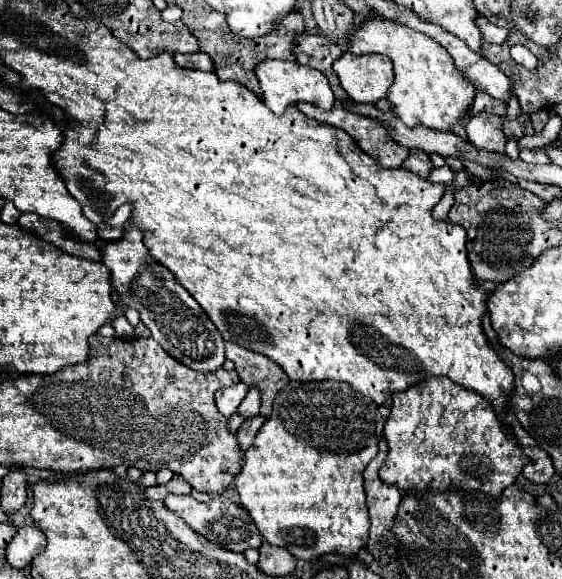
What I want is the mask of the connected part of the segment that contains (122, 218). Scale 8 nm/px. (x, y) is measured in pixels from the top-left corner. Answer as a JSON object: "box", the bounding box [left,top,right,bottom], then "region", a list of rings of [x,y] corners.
{"box":[107,203,131,225],"region":[[[125,203],[125,205],[121,205],[121,207],[113,213],[113,217],[111,217],[107,223],[125,223],[125,225],[127,225],[129,219],[131,219],[131,205]]]}

